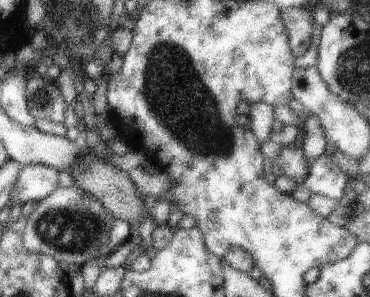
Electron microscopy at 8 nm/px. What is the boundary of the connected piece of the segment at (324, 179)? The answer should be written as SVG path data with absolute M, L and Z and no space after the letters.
M323 153L310 161L308 175L300 182L313 195L321 195L338 201L347 188L350 177L333 160L333 155Z

